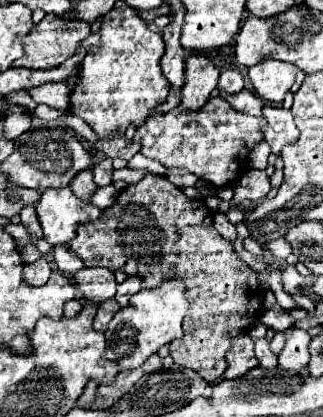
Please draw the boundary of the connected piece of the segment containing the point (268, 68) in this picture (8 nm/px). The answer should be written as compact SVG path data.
M268 58L252 66L248 70L248 76L258 96L262 96L266 102L280 104L286 92L292 88L296 72L298 68L294 64Z

